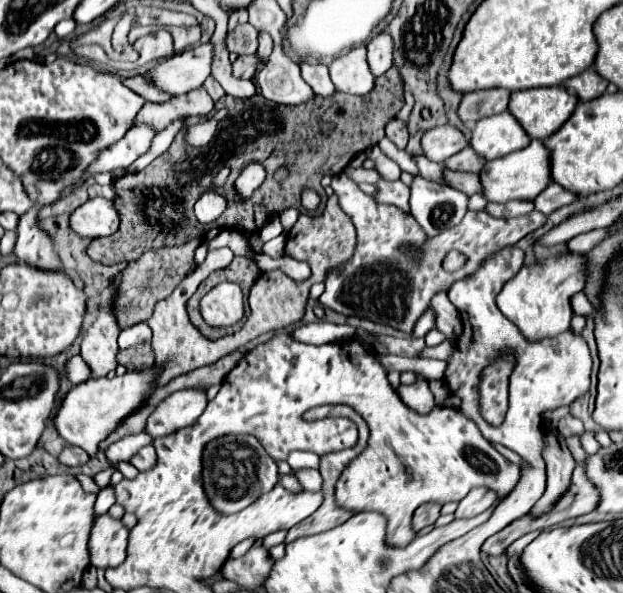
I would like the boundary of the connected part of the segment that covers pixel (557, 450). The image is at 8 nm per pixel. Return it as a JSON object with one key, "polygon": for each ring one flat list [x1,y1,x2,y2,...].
{"polygon":[[547,429,547,445,543,457,547,463,547,489,531,509,531,515,535,519,547,515,555,507,559,497,567,493,571,485,571,473,575,469,575,459,569,453,563,435,559,435,557,429]]}

